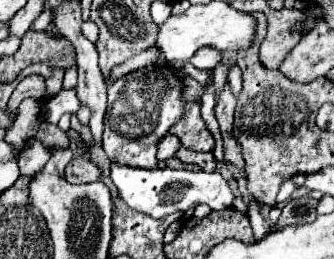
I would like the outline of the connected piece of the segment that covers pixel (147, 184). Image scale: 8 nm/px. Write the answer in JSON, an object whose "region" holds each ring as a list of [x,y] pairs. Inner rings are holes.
{"region":[[[111,165],[111,179],[115,187],[119,189],[121,199],[125,201],[127,207],[141,211],[153,219],[161,219],[171,213],[185,213],[189,207],[195,205],[209,205],[213,211],[223,211],[231,207],[233,203],[233,191],[229,183],[223,179],[221,173],[207,173],[207,171],[187,171],[187,169],[133,169],[125,165]]]}

